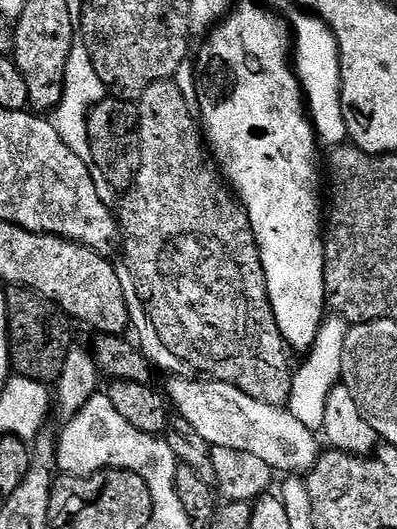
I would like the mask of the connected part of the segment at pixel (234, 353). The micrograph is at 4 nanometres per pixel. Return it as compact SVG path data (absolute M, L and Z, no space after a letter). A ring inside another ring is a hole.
M157 80L154 84L149 84L143 90L141 96L137 97L136 171L133 173L133 176L135 175L134 180L132 176L132 183L125 189L124 195L126 197L122 200L122 209L117 209L116 212L120 229L120 252L122 248L123 254L126 255L126 264L130 267L130 280L136 290L139 302L144 306L143 313L154 327L160 342L171 354L174 354L176 358L191 369L195 368L198 371L195 373L201 374L203 377L238 387L244 394L267 403L268 406L283 407L290 395L292 364L290 368L289 358L291 359L291 357L288 355L287 346L282 341L282 335L272 314L260 254L254 241L254 235L250 230L250 219L247 218L241 203L232 195L231 189L223 183L219 173L212 167L211 161L208 159L207 149L204 147L204 136L200 131L199 121L196 119L191 105L189 108L182 96L185 96L183 89L179 88L177 83L170 80Z

